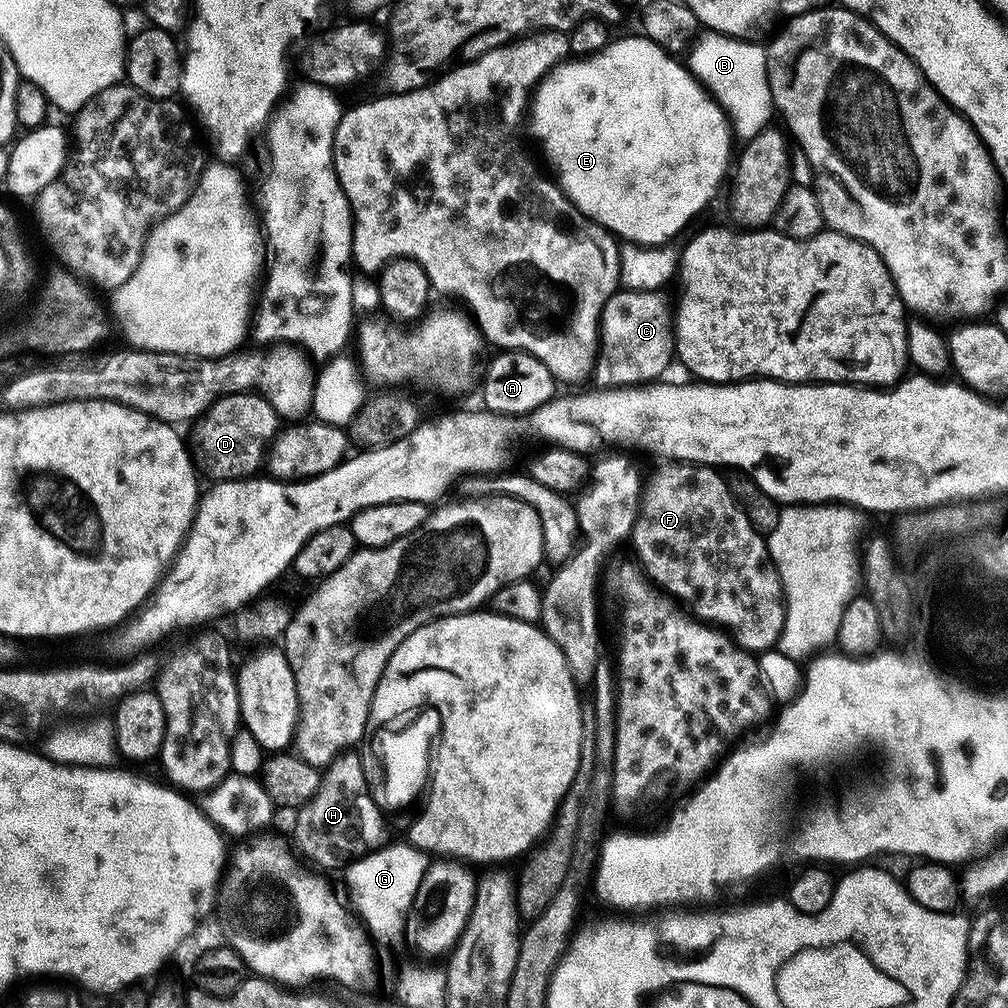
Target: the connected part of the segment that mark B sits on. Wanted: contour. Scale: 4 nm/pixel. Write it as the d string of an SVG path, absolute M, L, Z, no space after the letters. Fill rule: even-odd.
M708 30L693 43L686 56L686 64L708 95L719 104L728 117L731 131L739 139L741 136L741 141L750 141L769 127L771 120L768 119L774 116L774 109L763 43L737 40L735 36L723 36L720 32Z

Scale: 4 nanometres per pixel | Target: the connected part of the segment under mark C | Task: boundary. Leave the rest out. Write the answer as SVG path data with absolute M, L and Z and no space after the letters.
M617 290L606 302L604 313L600 316L600 342L596 357L596 371L594 380L600 388L627 388L629 386L643 386L659 381L660 376L676 356L676 329L674 327L674 308L668 305L668 300L660 290L643 293L642 298L624 300L625 293Z

